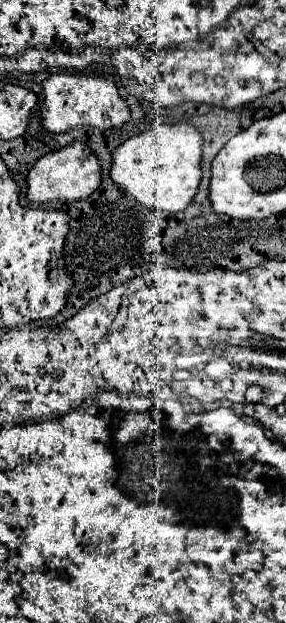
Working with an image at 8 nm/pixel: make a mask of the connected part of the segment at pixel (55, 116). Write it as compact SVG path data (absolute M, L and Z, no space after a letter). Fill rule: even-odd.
M60 73L50 75L44 83L44 103L40 109L42 125L50 133L66 133L76 125L92 125L100 129L122 127L130 119L130 109L120 97L116 83L112 79L90 77L90 75L72 75Z

